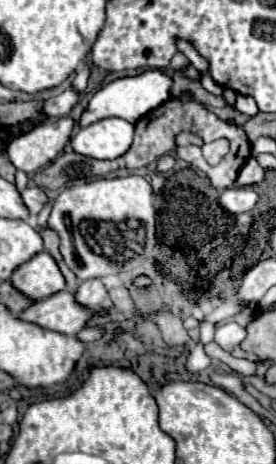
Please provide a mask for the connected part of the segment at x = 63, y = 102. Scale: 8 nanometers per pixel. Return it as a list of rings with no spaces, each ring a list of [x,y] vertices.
[[[68,88],[62,94],[42,102],[42,112],[46,116],[66,116],[78,104],[78,100],[80,100],[80,92],[74,88]]]

